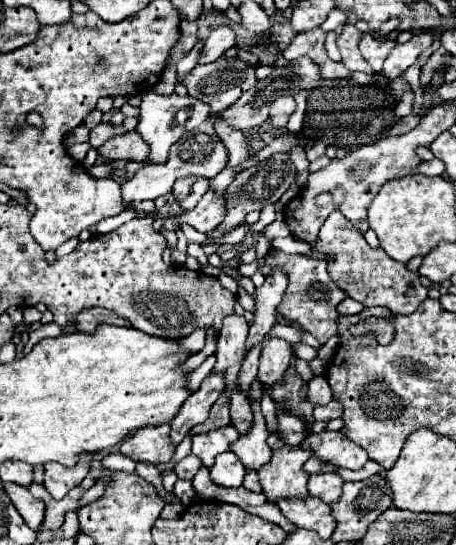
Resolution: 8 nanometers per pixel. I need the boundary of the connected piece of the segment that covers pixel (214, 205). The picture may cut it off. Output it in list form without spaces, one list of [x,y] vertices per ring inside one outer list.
[[[212,189],[206,191],[206,195],[198,201],[198,205],[190,211],[182,211],[180,215],[168,217],[164,219],[164,229],[168,231],[180,231],[182,223],[194,227],[200,233],[212,233],[216,229],[216,225],[224,219],[226,209],[222,207],[222,195],[216,197],[212,193]]]

